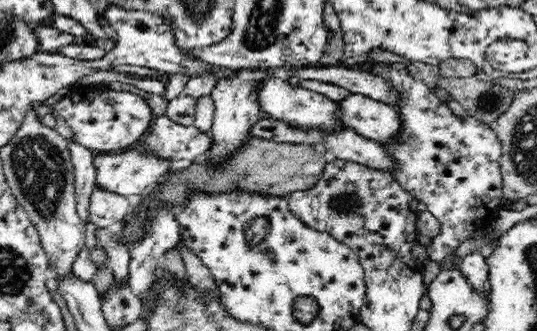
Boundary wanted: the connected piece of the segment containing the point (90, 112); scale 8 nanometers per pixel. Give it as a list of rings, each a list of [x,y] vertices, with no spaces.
[[[90,84],[71,89],[59,101],[49,104],[44,111],[56,111],[74,132],[74,139],[96,154],[118,153],[118,149],[133,149],[140,137],[146,133],[152,121],[152,112],[146,101],[137,94],[115,91],[104,84]]]

